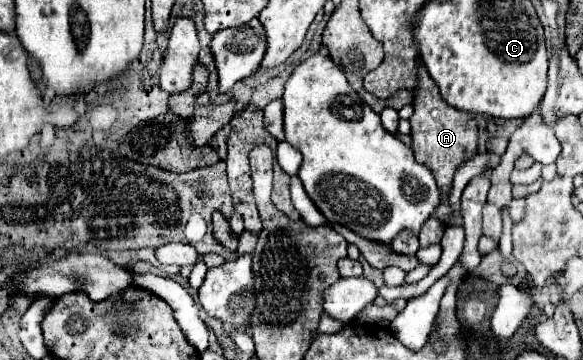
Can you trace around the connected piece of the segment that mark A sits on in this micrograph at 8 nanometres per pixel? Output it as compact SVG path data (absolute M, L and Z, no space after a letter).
M417 57L417 81L419 87L415 87L413 91L413 115L409 119L411 123L411 149L415 153L415 159L423 165L427 165L431 169L431 173L435 175L435 181L441 189L441 205L437 209L437 215L443 217L449 213L449 189L451 189L451 181L453 181L453 173L459 167L459 163L463 163L465 159L473 157L477 153L477 121L469 115L463 113L451 105L447 105L441 95L439 89L435 89L435 83L431 81L427 69L421 65L419 57Z

